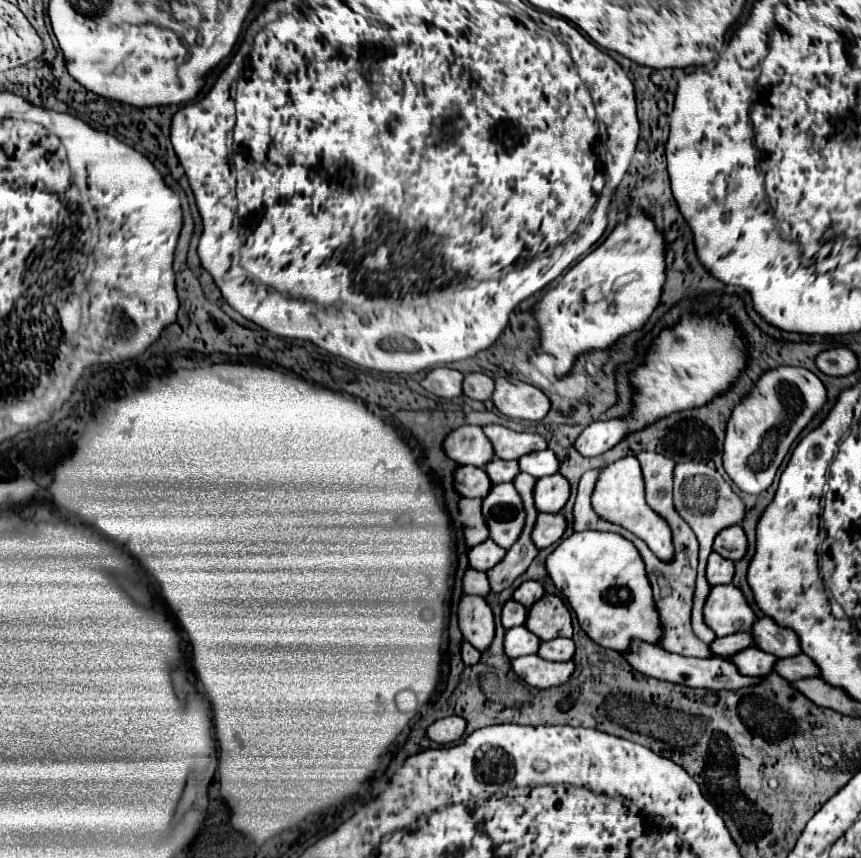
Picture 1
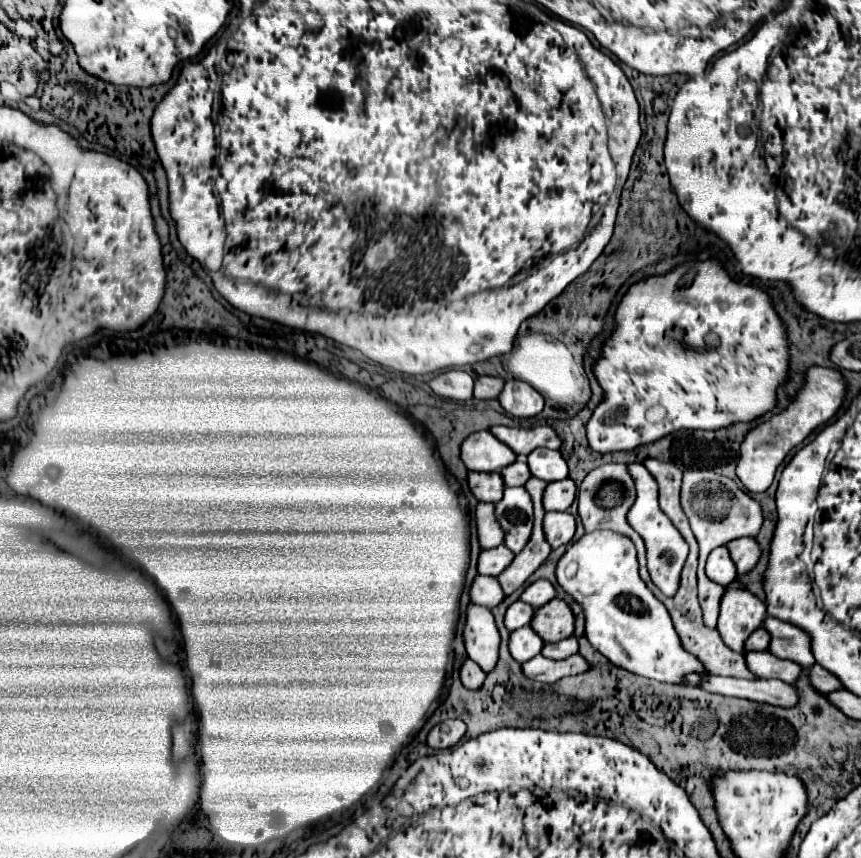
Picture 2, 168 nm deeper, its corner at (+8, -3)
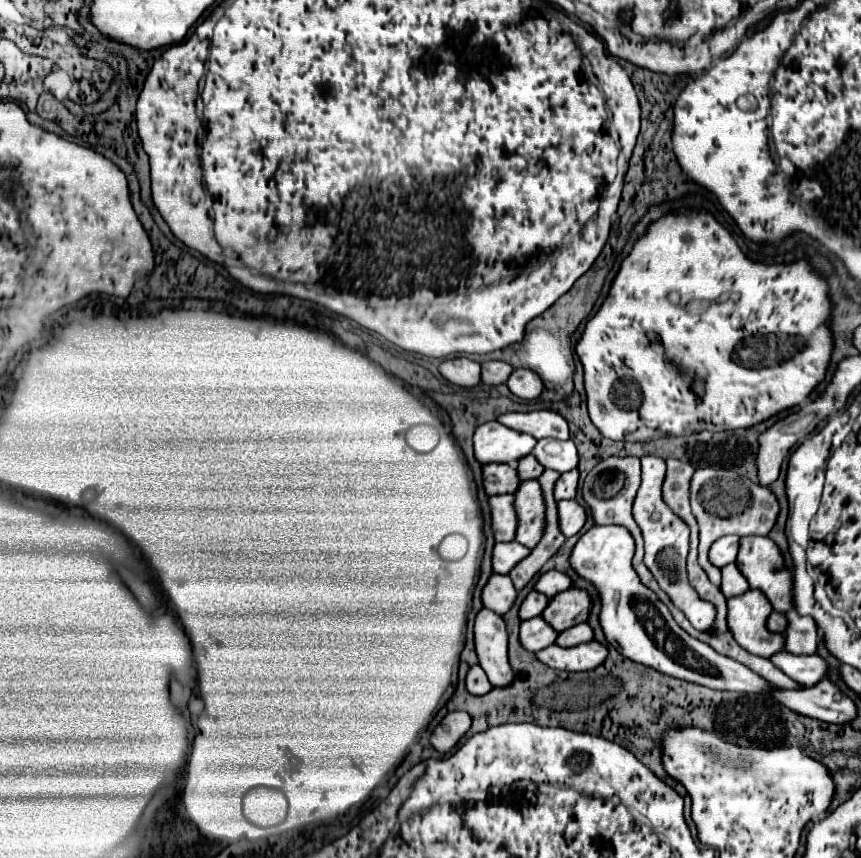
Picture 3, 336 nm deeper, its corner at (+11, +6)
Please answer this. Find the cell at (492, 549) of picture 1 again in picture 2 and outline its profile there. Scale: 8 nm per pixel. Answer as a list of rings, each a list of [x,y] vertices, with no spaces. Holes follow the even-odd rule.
[[[496,546],[492,550],[482,550],[478,556],[478,574],[486,576],[498,576],[510,562],[514,554],[508,552],[506,546]]]

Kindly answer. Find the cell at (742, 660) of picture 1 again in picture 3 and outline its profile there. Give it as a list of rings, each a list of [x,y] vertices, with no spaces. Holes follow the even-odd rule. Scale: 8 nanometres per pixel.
[[[781,651],[771,657],[771,661],[791,679],[805,687],[817,685],[821,679],[827,677],[829,665],[819,655],[793,655],[787,651]]]

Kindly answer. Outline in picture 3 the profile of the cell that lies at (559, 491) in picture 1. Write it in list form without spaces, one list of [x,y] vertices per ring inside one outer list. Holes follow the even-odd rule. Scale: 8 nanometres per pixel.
[[[577,469],[563,473],[561,479],[555,485],[555,499],[557,501],[561,501],[561,499],[575,499],[577,483],[579,483],[579,471]]]

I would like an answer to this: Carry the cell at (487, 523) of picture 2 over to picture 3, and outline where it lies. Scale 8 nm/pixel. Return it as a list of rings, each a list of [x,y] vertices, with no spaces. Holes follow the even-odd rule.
[[[513,495],[489,497],[493,513],[493,531],[497,541],[513,541],[517,531],[517,515],[513,511]]]

